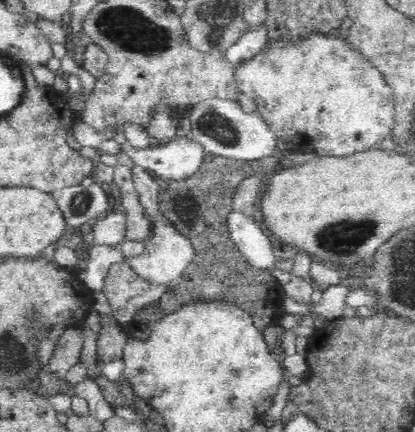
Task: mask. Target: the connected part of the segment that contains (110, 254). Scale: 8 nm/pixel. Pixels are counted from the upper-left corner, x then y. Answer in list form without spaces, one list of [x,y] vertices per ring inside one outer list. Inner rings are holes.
[[[96,244],[89,250],[86,269],[78,274],[79,281],[92,292],[103,291],[108,272],[115,262],[124,261],[121,246]]]

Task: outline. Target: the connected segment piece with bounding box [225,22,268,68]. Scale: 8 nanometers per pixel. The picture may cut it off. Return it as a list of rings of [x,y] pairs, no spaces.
[[[264,22],[258,28],[250,29],[242,35],[236,44],[225,50],[227,61],[236,68],[247,59],[254,58],[258,50],[267,42],[268,27]]]

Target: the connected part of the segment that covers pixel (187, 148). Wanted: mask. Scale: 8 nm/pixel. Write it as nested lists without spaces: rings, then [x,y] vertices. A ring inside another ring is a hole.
[[[190,136],[174,137],[154,147],[134,149],[128,140],[121,144],[122,150],[144,170],[165,180],[182,180],[200,170],[206,156],[200,142]]]

